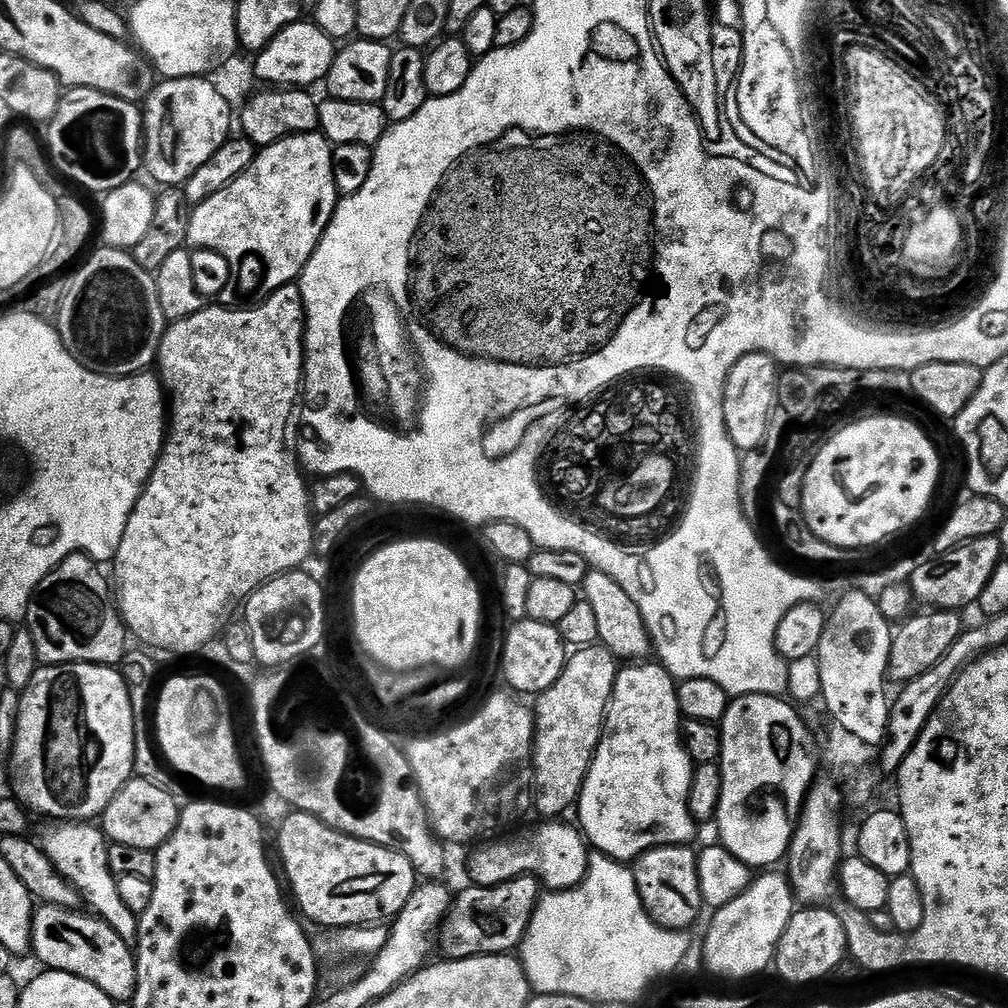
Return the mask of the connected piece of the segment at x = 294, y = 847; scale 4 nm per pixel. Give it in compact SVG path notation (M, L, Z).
M289 811L280 828L280 856L292 883L292 892L300 908L316 924L325 924L325 929L350 928L353 926L376 926L385 920L391 921L410 902L418 883L418 869L412 860L395 846L373 844L371 840L359 840L338 828L331 828L309 812Z

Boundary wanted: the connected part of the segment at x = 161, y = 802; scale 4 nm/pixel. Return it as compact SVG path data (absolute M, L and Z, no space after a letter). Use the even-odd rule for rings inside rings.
M133 778L124 783L104 808L102 827L109 841L137 850L155 850L174 834L180 821L181 805L160 784Z

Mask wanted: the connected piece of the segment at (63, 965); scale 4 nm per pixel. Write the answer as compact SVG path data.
M44 902L32 918L32 947L43 967L58 972L73 972L94 982L117 1002L131 1001L136 995L136 957L129 941L121 938L107 921L95 914L75 912L60 902Z

